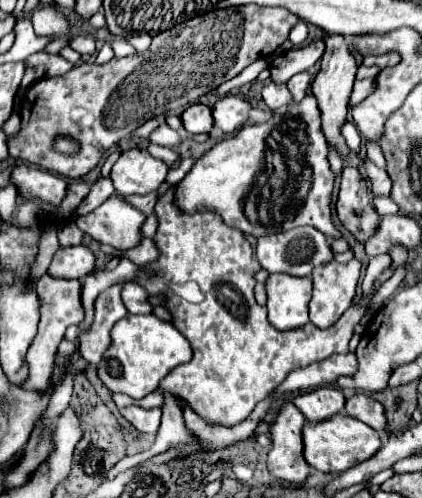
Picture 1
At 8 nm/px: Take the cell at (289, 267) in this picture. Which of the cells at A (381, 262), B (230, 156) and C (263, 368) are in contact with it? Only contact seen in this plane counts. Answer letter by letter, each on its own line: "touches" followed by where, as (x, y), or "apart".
A: apart
B: touches (296, 227)
C: touches (257, 258)

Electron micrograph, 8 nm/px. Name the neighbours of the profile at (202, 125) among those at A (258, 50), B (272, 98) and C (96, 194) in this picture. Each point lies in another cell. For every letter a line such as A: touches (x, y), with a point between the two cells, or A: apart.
A: touches (189, 105)
B: apart
C: apart

